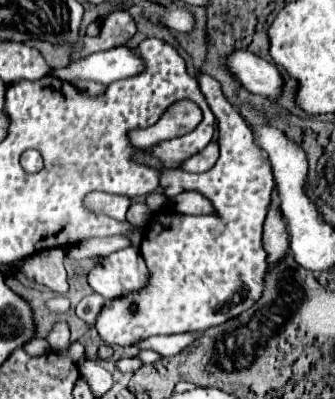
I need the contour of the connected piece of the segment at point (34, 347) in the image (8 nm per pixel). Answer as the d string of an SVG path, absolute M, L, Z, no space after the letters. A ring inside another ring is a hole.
M34 338L34 340L28 340L26 346L22 346L22 350L30 356L40 356L40 354L48 352L48 342L44 338Z

